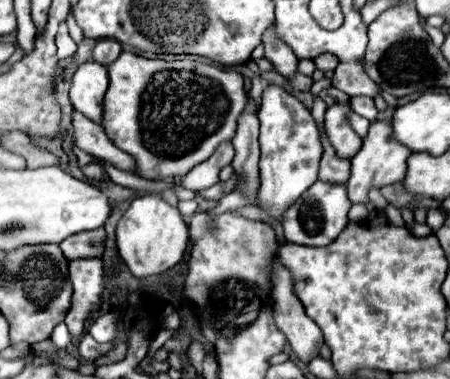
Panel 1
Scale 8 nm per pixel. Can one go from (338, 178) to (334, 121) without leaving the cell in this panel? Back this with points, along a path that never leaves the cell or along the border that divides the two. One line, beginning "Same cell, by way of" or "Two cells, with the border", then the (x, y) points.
Two cells, with the border (323, 130), (326, 132), (328, 141), (335, 149), (336, 155), (345, 160), (350, 160)

